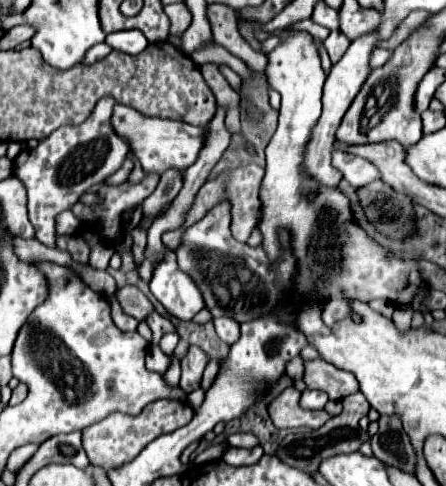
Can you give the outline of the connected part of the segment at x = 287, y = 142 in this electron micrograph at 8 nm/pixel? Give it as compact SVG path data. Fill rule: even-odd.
M290 27L284 29L280 45L268 53L268 65L266 65L266 77L268 85L282 95L282 107L280 107L280 117L278 117L278 129L274 137L270 139L266 147L266 175L262 181L260 189L260 199L262 199L262 221L260 221L260 231L264 235L264 249L270 255L270 259L276 259L276 255L282 251L280 241L276 237L278 229L288 229L294 239L294 255L298 259L298 275L294 279L294 295L298 299L328 299L328 293L332 295L332 303L326 303L322 319L326 325L334 325L338 319L348 315L348 299L360 299L368 303L370 299L386 299L396 305L412 305L414 311L426 313L428 309L422 305L422 299L426 295L426 283L422 281L420 269L418 269L418 259L414 255L408 255L404 251L394 251L396 259L386 259L384 247L374 243L354 221L352 213L348 207L348 199L336 189L326 189L316 185L310 177L302 173L302 157L304 157L304 147L306 141L312 133L312 127L316 125L320 111L322 111L322 85L326 81L326 73L320 67L320 53L314 43L314 37L306 31L296 31ZM318 189L318 197L310 203L302 191L312 191Z

